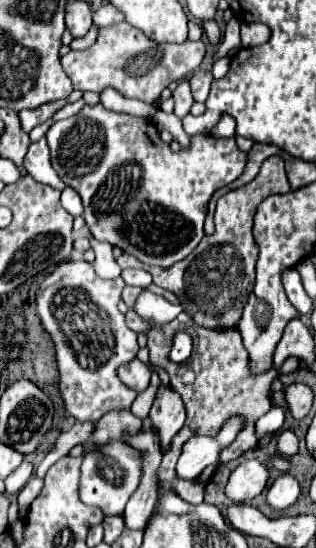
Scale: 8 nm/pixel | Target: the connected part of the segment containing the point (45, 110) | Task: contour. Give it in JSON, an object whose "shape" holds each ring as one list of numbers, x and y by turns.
{"shape":[[74,91,68,99,60,99,60,101,52,101,52,103,40,105,40,107,36,107,36,109,24,109,24,111,20,111,18,117,20,117,22,129,24,129,26,133,30,133,36,125,48,121,48,119,50,119,58,109,62,109,66,103,72,103,72,101,80,99,80,95,82,95,80,91]]}

